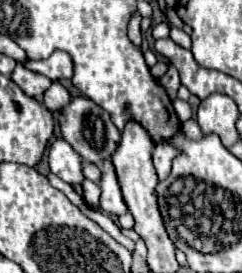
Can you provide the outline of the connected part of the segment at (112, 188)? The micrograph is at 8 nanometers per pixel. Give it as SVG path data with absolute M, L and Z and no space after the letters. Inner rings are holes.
M106 160L102 164L100 188L102 188L102 196L100 196L100 208L102 208L102 212L112 214L112 216L124 214L126 212L126 204L122 200L120 186L118 186L118 180L116 180L116 174L114 174L114 166L112 166L110 160Z

